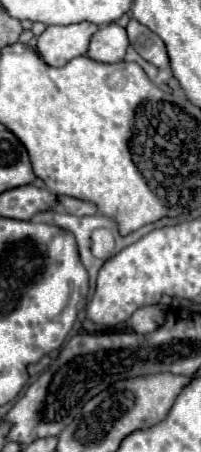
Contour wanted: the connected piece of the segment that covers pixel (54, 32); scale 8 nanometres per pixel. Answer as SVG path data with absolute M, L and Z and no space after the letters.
M81 22L69 26L47 26L37 38L37 52L49 66L65 66L69 60L87 52L91 36L97 32L95 24Z

